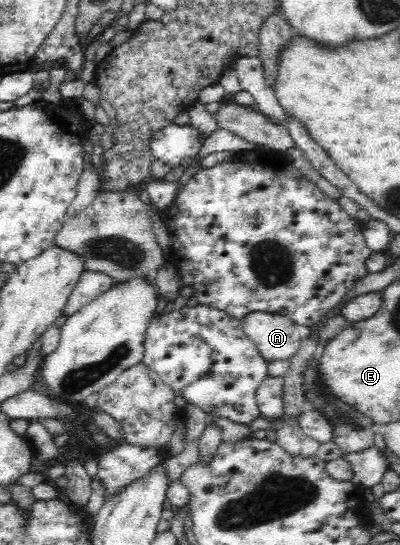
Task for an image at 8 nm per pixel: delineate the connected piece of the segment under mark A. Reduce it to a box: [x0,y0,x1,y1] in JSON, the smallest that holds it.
[242,312,304,361]

